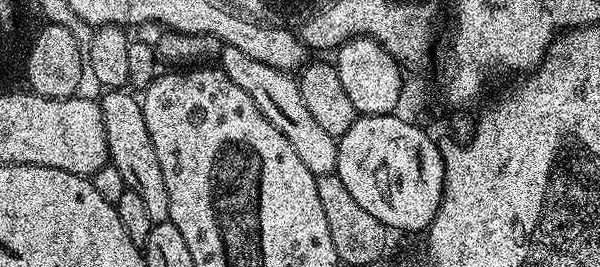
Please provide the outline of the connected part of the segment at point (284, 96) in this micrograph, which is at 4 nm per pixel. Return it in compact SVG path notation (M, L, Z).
M225 46L219 55L219 68L251 100L255 100L255 108L287 136L287 144L295 148L299 155L299 160L303 160L307 172L315 176L327 176L337 173L337 139L328 134L318 122L313 119L311 112L307 108L307 103L303 100L303 92L299 92L297 87L298 79L292 73L271 68L271 64L263 64L263 60L255 60L252 56L247 56L247 52L239 52L239 48Z

